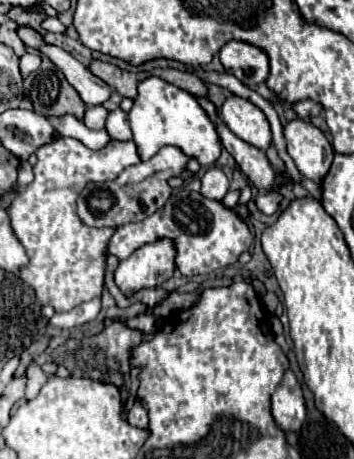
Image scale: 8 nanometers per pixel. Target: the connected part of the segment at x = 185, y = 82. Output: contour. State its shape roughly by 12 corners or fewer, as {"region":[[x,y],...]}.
{"region":[[157,68],[153,74],[193,96],[207,94],[191,72]]}

